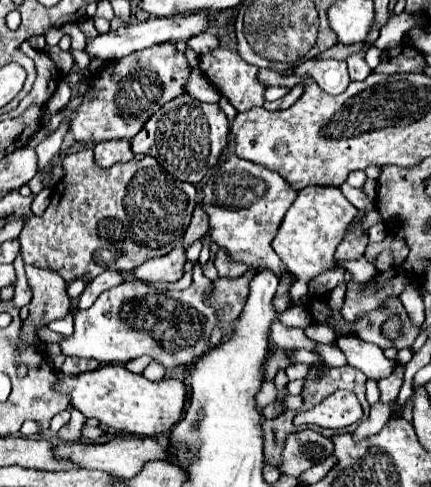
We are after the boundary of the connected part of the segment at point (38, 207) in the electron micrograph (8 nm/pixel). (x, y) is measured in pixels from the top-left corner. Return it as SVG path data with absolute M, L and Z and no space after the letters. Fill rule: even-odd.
M44 187L44 189L34 197L34 201L32 201L32 213L34 213L34 215L44 215L48 203L50 203L50 189Z

